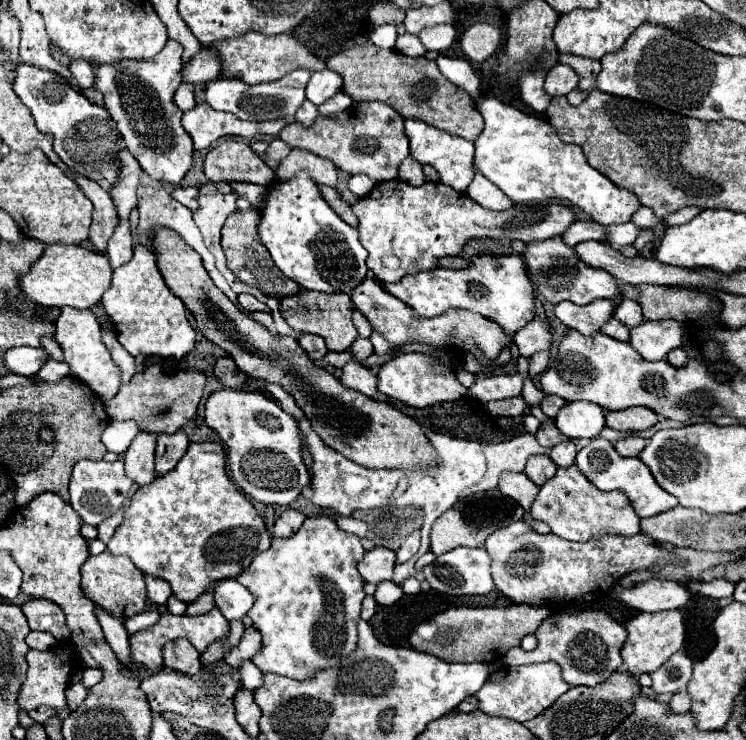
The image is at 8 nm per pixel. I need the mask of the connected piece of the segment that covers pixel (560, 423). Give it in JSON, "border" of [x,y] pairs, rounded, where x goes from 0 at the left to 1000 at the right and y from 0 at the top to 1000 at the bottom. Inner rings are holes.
{"border":[[[761,543],[748,554],[743,573],[761,592],[799,592],[810,578],[810,554],[791,543]]]}

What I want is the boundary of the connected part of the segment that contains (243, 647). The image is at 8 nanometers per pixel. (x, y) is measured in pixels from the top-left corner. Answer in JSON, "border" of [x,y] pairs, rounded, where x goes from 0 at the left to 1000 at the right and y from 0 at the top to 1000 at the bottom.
{"border":[[[330,849],[327,862],[322,865],[322,870],[306,881],[303,886],[303,897],[308,897],[311,903],[322,903],[324,895],[338,892],[340,884],[346,884],[346,878],[351,876],[351,865],[349,865],[349,854],[343,849]]]}

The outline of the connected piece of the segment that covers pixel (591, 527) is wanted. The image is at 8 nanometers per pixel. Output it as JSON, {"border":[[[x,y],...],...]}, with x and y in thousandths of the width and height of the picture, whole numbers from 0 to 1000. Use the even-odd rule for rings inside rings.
{"border":[[[769,627],[764,632],[748,632],[743,646],[737,646],[721,665],[710,697],[716,703],[732,705],[740,719],[756,730],[786,732],[791,727],[820,724],[850,724],[858,722],[858,697],[853,697],[842,670],[834,662],[804,665]]]}

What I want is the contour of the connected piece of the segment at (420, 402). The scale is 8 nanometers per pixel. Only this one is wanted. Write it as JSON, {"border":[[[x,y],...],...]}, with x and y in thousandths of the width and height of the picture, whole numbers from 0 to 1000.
{"border":[[[536,478],[517,489],[507,503],[507,527],[520,538],[531,538],[555,551],[571,551],[587,543],[606,543],[625,532],[625,524],[611,514],[606,497],[590,492],[579,481],[571,478]]]}

